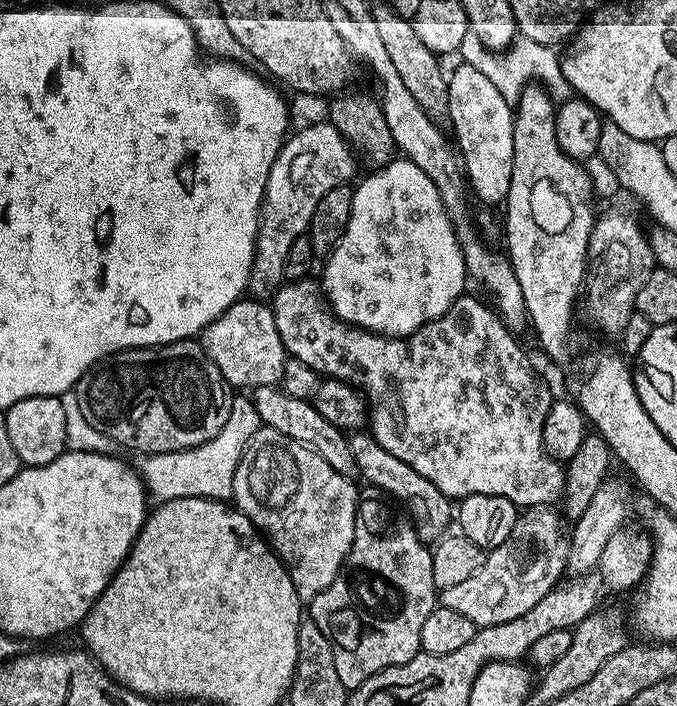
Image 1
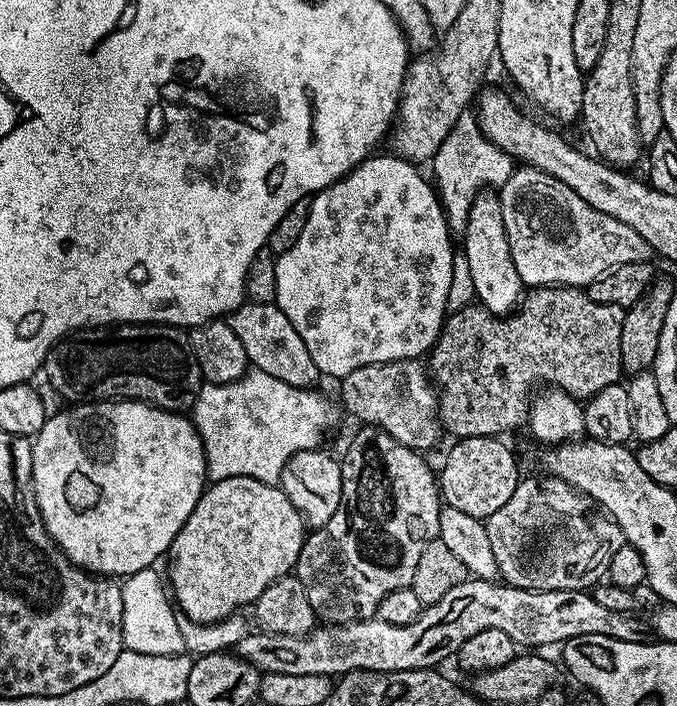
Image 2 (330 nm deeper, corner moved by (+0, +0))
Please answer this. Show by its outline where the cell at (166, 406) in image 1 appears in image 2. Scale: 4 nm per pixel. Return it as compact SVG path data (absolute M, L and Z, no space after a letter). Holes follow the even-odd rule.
M114 324L71 333L48 351L42 372L68 402L141 400L178 413L191 409L202 387L189 333L171 324Z

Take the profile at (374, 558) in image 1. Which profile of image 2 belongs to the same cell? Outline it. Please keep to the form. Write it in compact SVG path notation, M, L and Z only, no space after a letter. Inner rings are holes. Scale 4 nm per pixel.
M371 426L357 427L356 437L348 444L344 456L340 460L342 470L342 498L338 510L334 510L334 518L326 522L320 528L312 528L304 537L304 545L298 554L294 574L302 582L306 594L310 598L310 606L316 611L317 617L326 624L353 624L355 620L371 620L376 616L378 606L386 594L390 594L399 588L410 588L414 582L414 570L418 566L418 558L422 558L422 550L430 540L437 539L440 534L440 509L442 507L442 497L438 483L437 473L432 472L432 468L423 460L421 453L415 448L402 446L390 434L386 434L380 428Z

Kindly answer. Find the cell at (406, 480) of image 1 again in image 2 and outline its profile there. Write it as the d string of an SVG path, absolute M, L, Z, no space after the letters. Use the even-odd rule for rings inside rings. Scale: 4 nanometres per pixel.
M245 302L230 314L230 323L234 334L238 334L239 340L242 341L249 365L255 371L270 374L270 378L278 378L295 388L311 389L315 385L312 383L321 379L318 366L314 366L314 358L310 358L310 350L306 350L306 342L302 342L298 330L294 330L290 323L290 318L282 314L275 302Z

